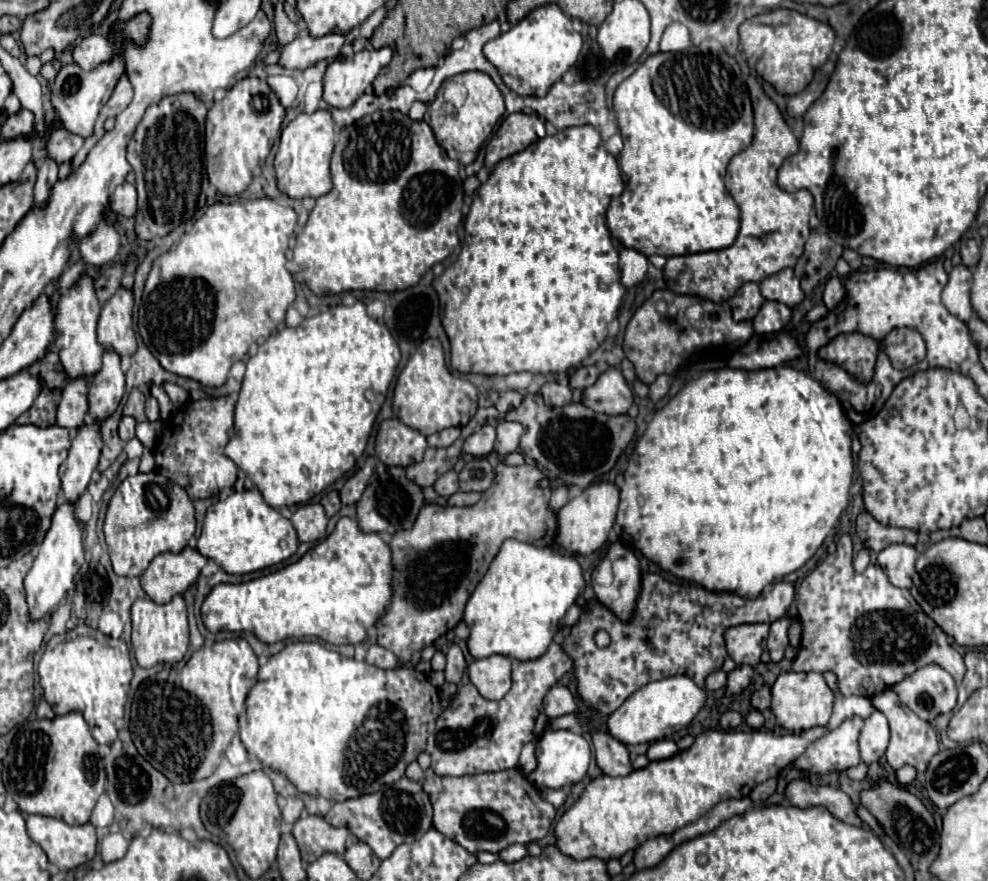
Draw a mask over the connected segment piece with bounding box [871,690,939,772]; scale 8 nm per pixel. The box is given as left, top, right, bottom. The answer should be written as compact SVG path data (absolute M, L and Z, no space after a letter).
M885 690L881 692L879 696L873 696L871 698L871 704L885 714L885 718L889 720L889 728L891 728L891 742L887 746L887 764L893 768L893 770L899 770L901 766L909 764L913 766L917 772L925 772L927 770L927 764L929 760L937 754L939 750L939 740L937 740L937 734L935 734L935 728L921 720L917 714L913 714L911 710L907 710L905 706L901 706L897 702L897 696L895 692L891 690Z

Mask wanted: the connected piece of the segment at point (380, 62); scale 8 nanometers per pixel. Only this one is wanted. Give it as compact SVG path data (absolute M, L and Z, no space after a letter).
M379 48L379 50L361 50L353 56L339 56L327 66L327 72L323 76L325 94L323 100L333 108L349 108L361 94L373 93L373 81L383 66L391 62L391 48Z

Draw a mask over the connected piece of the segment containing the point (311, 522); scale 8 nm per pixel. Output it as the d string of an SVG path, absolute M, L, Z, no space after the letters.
M303 504L291 516L291 522L297 530L301 542L319 542L325 538L327 516L321 504Z

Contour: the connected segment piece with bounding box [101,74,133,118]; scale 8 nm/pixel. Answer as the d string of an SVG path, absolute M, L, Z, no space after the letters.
M123 74L121 80L117 82L117 86L115 86L111 98L109 98L109 102L101 108L101 114L105 114L107 118L109 116L117 116L119 112L123 112L129 106L131 98L133 98L133 88L131 88L131 82L127 80L127 76Z

